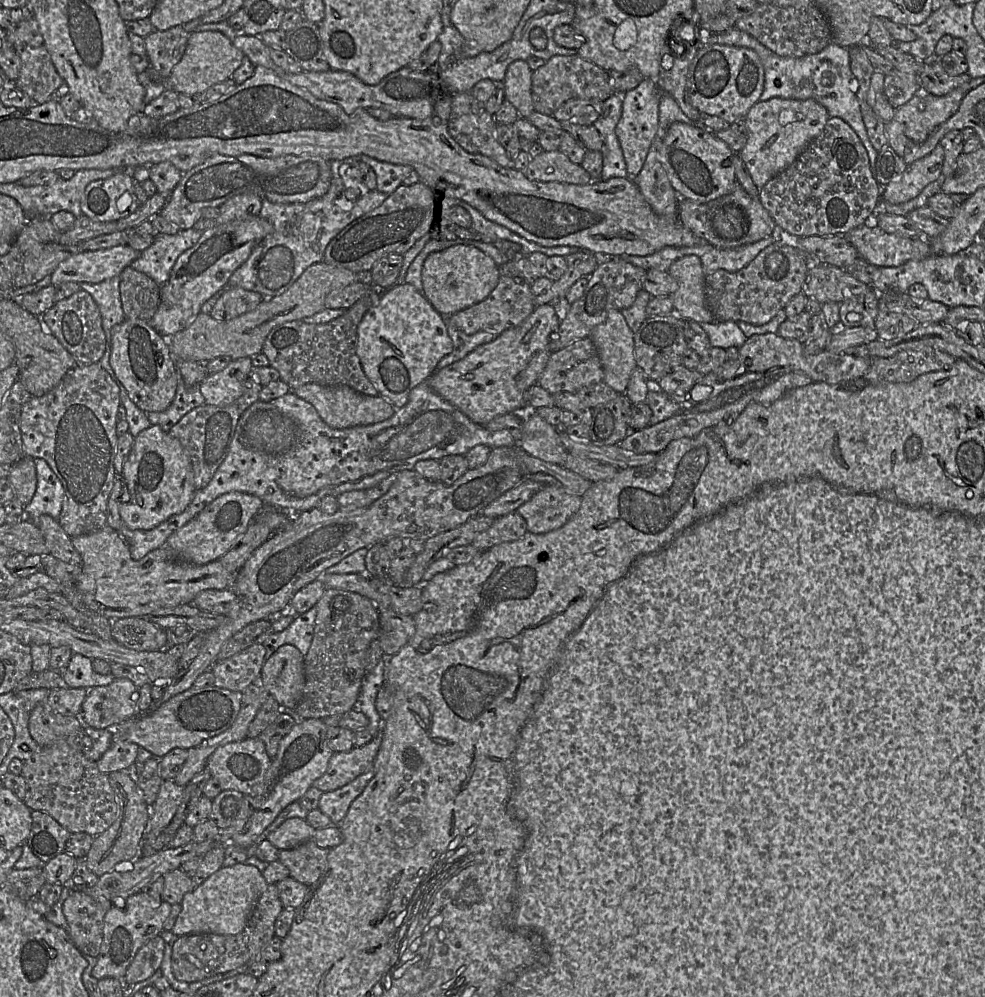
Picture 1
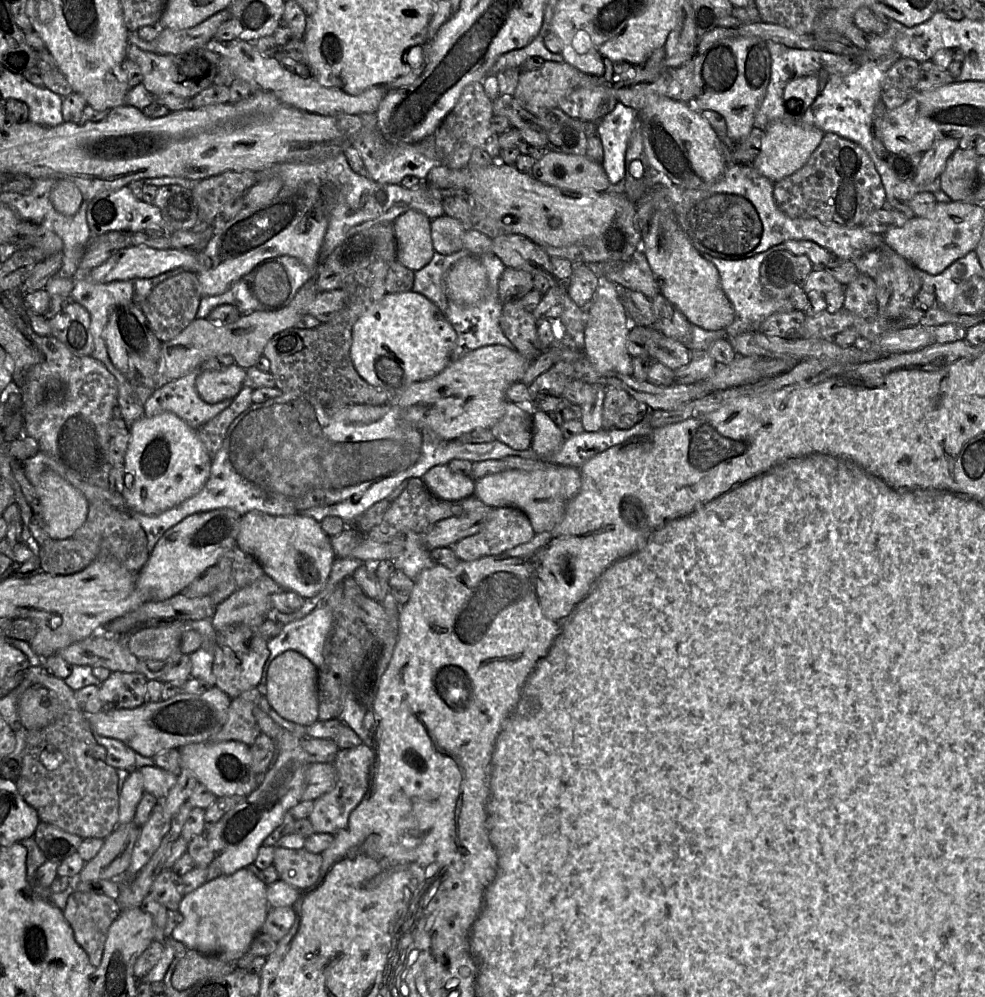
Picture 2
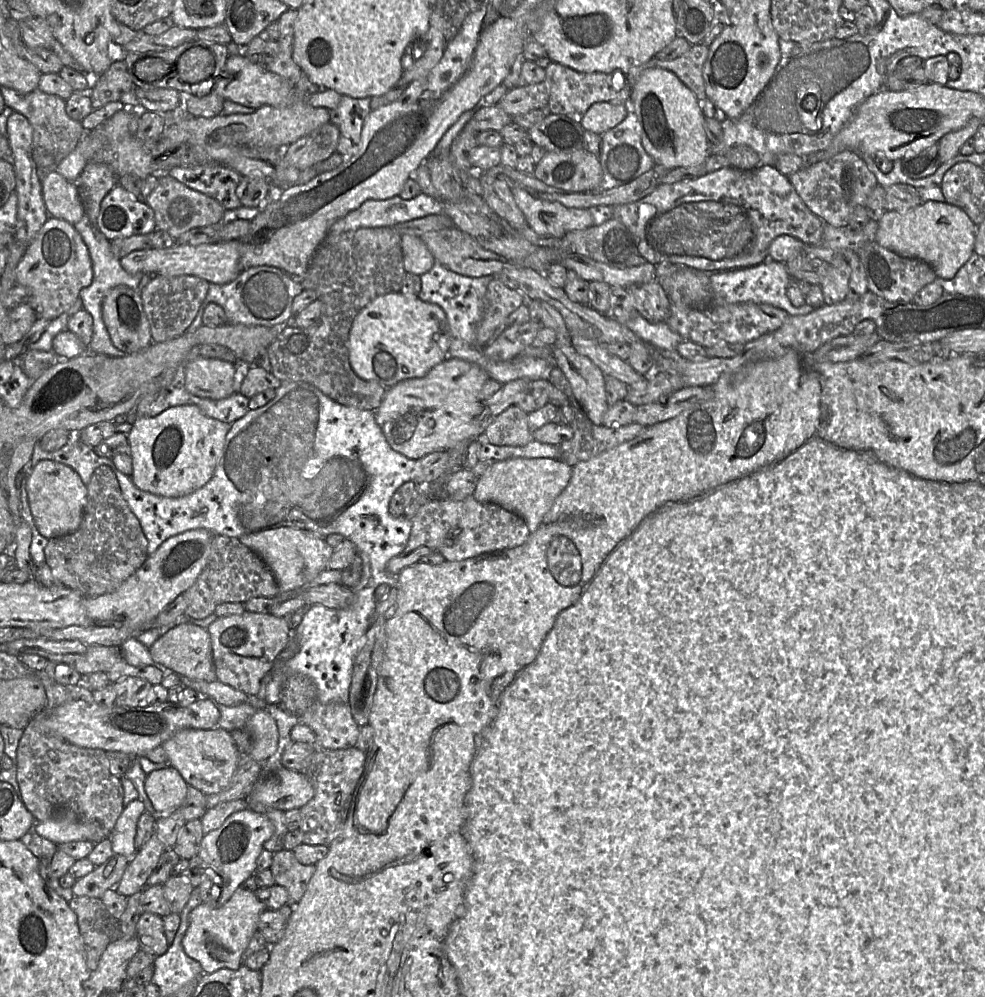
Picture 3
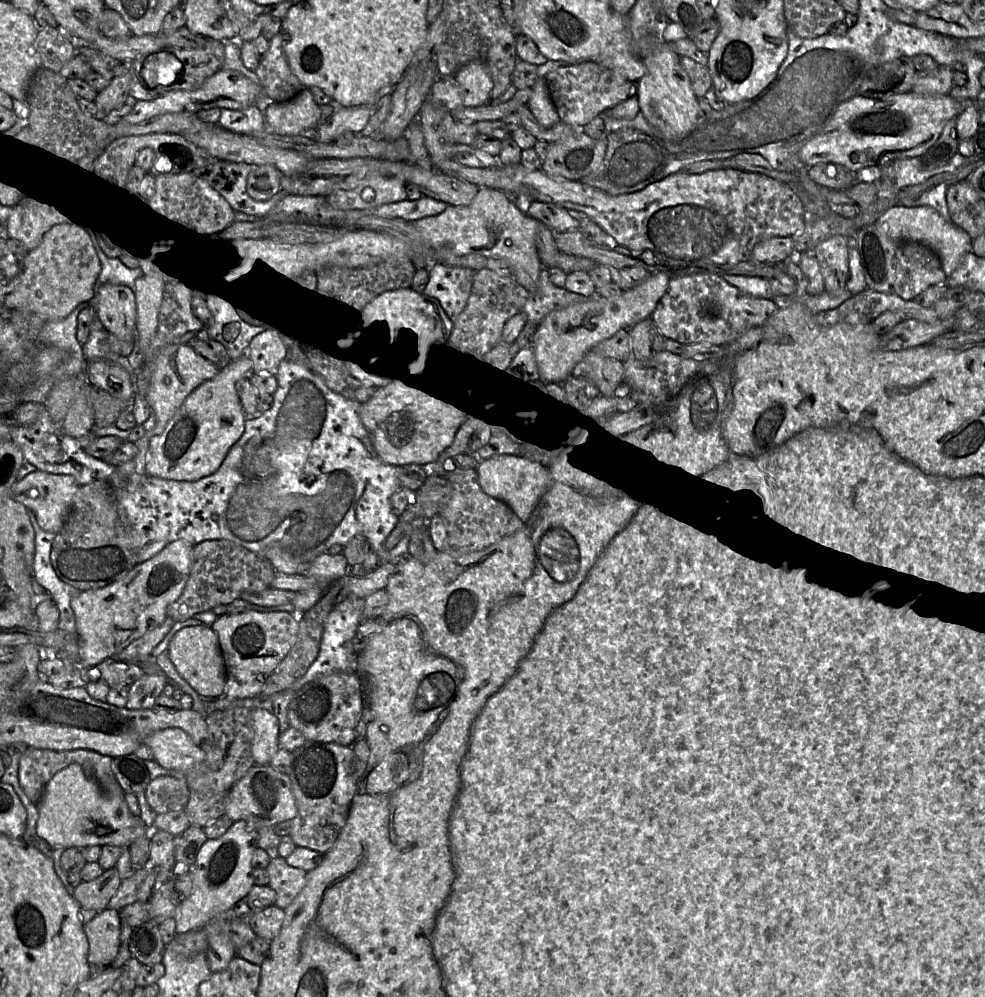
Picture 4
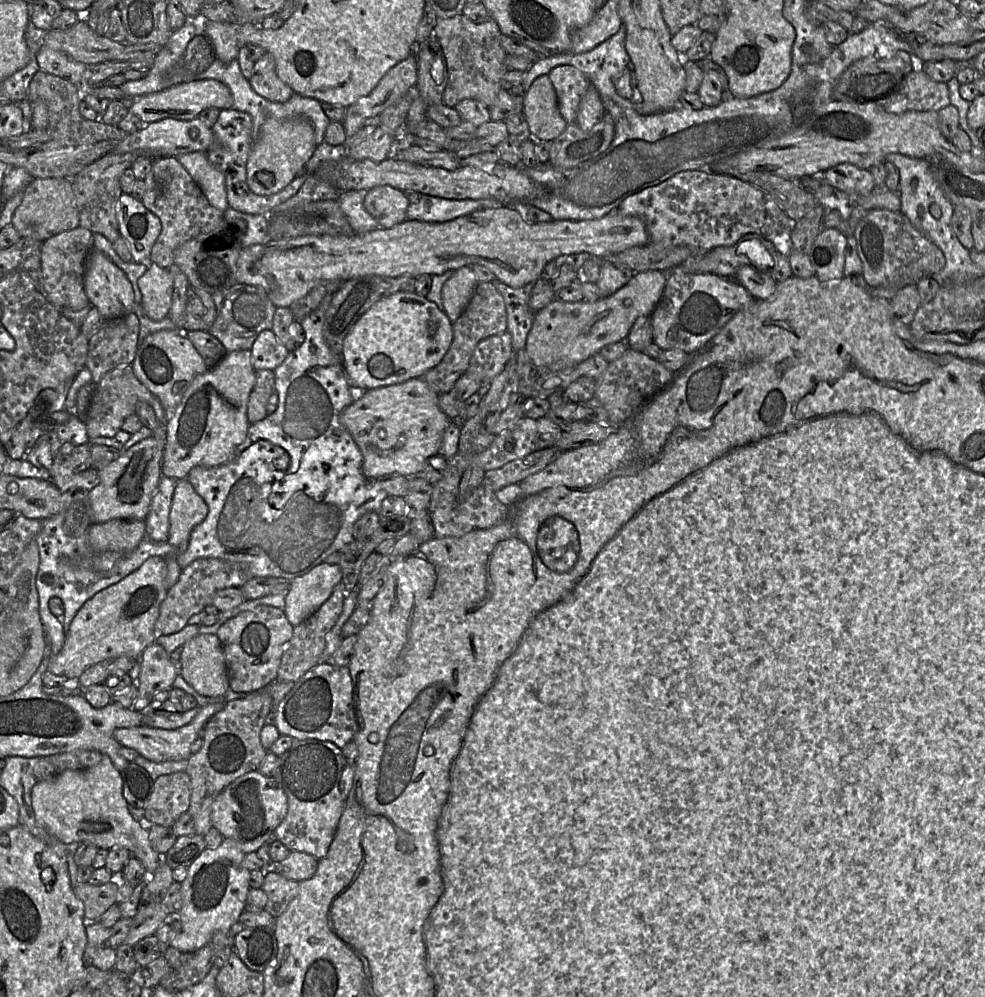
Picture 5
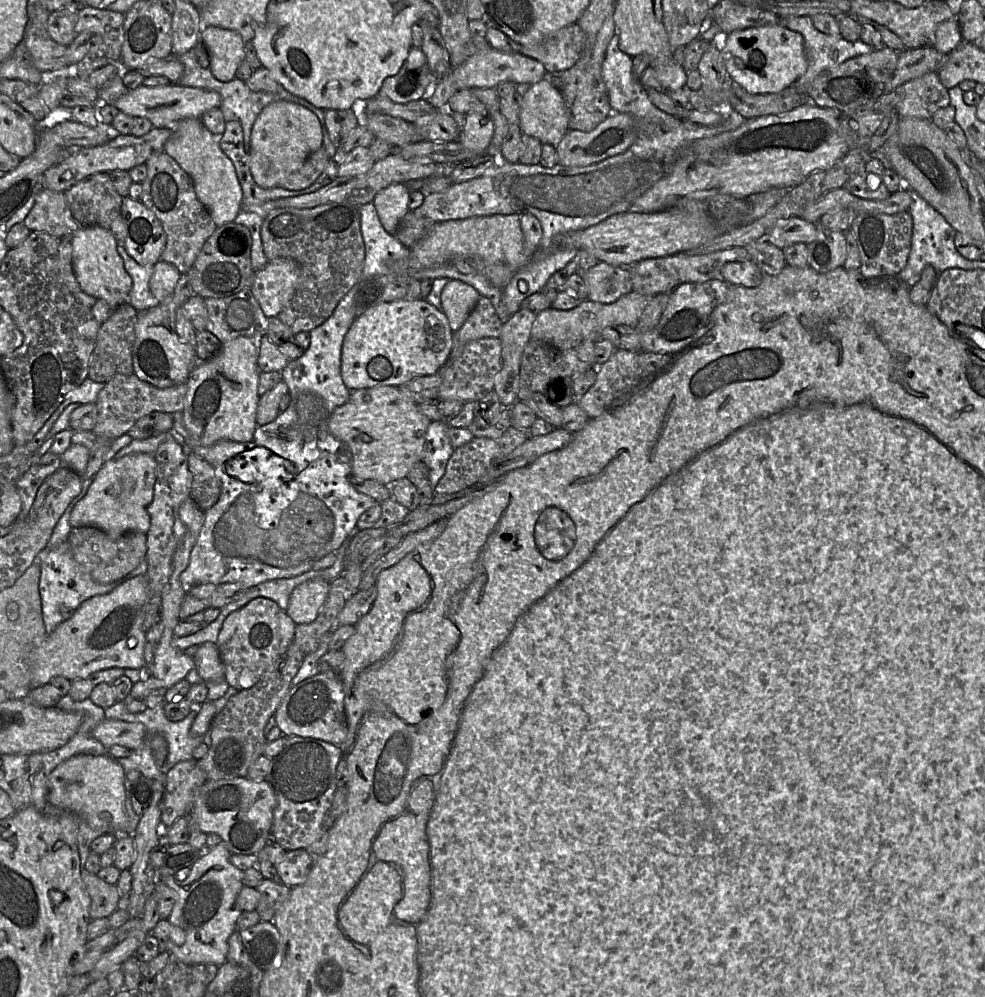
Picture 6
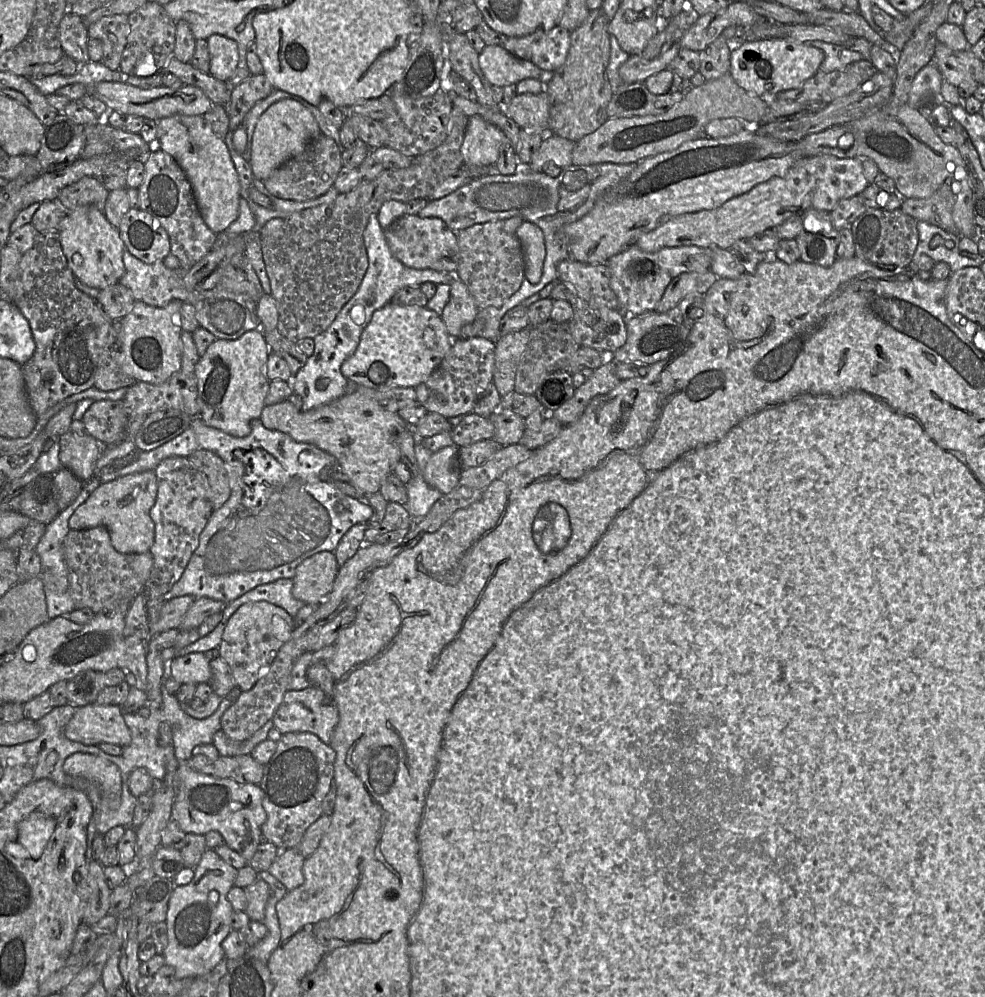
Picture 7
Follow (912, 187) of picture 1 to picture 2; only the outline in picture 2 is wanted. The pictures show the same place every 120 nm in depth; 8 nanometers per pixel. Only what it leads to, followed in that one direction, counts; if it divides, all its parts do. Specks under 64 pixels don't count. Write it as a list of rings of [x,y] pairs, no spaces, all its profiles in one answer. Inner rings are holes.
[[[953,137],[936,141],[930,149],[923,153],[914,182],[926,184],[940,177],[948,158],[959,148],[959,143],[960,140]]]

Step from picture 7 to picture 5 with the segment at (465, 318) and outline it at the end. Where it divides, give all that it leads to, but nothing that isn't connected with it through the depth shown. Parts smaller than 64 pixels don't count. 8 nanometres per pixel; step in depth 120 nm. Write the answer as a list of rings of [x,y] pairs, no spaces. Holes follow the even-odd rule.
[[[462,267],[454,271],[453,276],[444,284],[442,288],[443,307],[452,323],[466,309],[478,283],[479,281],[472,269],[470,267]]]

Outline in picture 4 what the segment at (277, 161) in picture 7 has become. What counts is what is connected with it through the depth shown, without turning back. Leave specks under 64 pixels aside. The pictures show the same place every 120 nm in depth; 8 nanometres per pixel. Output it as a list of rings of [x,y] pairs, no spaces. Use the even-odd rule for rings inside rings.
[[[271,164],[254,166],[246,180],[246,191],[256,201],[267,201],[280,188],[281,172]]]

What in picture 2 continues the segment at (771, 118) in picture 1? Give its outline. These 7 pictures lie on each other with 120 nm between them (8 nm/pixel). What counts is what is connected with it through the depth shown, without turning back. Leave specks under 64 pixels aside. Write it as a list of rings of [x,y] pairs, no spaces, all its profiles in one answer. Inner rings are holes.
[[[783,121],[773,122],[764,130],[760,152],[751,165],[761,175],[776,183],[793,174],[808,161],[821,143],[824,134],[821,129],[813,125]]]

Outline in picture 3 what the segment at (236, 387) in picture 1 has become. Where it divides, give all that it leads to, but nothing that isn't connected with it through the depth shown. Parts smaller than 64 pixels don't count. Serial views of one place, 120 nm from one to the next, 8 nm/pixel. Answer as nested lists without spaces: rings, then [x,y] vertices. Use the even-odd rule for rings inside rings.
[[[199,356],[185,367],[185,388],[197,397],[224,399],[235,392],[235,373],[234,363]]]

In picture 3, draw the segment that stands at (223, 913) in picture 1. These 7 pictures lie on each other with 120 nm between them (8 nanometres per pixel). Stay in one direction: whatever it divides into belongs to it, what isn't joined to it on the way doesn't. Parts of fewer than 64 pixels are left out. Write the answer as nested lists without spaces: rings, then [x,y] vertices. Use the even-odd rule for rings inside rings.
[[[244,885],[238,887],[230,899],[220,907],[198,904],[189,915],[189,926],[182,940],[185,953],[199,962],[206,974],[220,969],[238,969],[244,962],[245,951],[266,906],[257,898],[255,891]]]

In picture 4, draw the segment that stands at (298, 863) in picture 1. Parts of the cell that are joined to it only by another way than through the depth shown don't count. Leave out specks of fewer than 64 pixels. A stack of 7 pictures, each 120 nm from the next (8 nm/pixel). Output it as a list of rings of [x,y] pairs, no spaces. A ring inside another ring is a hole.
[[[282,857],[272,859],[265,870],[269,875],[268,886],[276,892],[275,906],[284,910],[304,888],[307,872],[290,866]]]

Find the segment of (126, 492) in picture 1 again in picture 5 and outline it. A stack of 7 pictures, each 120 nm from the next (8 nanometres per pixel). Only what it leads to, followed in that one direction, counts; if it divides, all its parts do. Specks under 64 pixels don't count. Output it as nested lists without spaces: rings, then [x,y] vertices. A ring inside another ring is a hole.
[[[250,350],[227,353],[218,364],[193,379],[167,422],[167,439],[161,465],[162,475],[175,479],[186,478],[194,467],[216,467],[231,461],[237,455],[237,449],[246,439],[250,426],[247,405],[255,380],[256,370],[252,364]]]

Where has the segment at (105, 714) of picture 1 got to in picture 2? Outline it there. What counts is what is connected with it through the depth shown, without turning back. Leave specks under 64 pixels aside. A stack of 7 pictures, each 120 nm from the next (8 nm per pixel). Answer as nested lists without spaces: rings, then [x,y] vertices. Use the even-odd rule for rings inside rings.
[[[112,672],[99,686],[102,711],[133,709],[145,704],[147,683],[141,673]]]

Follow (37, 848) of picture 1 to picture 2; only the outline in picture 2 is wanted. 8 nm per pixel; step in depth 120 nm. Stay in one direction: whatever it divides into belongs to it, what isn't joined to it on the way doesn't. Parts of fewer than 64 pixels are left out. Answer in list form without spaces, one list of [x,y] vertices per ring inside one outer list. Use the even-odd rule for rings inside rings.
[[[43,821],[38,824],[34,838],[47,861],[57,863],[77,853],[78,847],[83,841],[83,838]]]

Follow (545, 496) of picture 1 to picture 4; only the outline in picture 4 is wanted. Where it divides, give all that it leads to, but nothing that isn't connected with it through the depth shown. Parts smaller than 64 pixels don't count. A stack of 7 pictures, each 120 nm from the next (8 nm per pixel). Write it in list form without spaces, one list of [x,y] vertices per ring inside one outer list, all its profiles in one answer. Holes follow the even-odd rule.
[[[498,455],[480,461],[477,475],[481,489],[506,503],[523,523],[527,522],[552,481],[552,470],[516,455]]]

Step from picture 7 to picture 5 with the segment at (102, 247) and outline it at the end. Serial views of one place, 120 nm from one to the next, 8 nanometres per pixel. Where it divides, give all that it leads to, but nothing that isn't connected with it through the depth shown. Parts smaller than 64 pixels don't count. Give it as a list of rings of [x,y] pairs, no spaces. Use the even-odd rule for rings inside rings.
[[[92,249],[89,253],[84,273],[84,290],[89,303],[96,307],[104,320],[123,316],[135,309],[132,283],[126,274],[104,253]]]

